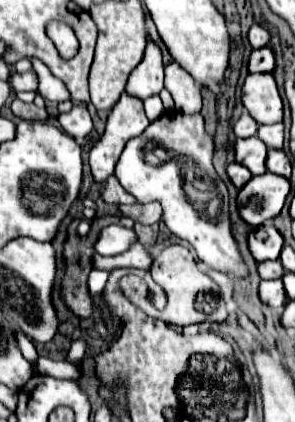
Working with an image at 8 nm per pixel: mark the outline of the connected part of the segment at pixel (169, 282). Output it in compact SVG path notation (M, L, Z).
M173 244L169 248L165 248L151 264L151 276L153 280L167 292L167 306L165 310L159 314L159 318L163 318L167 324L173 326L189 326L189 324L197 324L203 318L207 318L207 314L203 310L197 308L197 296L203 292L213 290L213 280L199 270L193 254L189 248L181 246L181 244Z

